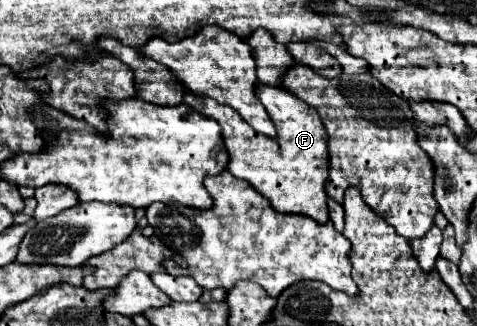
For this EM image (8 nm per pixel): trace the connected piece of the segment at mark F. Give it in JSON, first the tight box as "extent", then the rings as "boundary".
{"extent":[184,84,328,224],"boundary":[[[260,84],[256,90],[260,102],[270,114],[278,138],[268,138],[246,126],[246,122],[238,116],[236,110],[228,106],[220,106],[212,98],[200,98],[194,94],[186,94],[184,102],[192,106],[196,112],[214,118],[222,126],[224,144],[230,154],[228,172],[236,178],[248,180],[264,198],[272,202],[272,208],[278,212],[294,212],[314,218],[318,224],[328,222],[328,196],[324,184],[328,180],[328,134],[320,120],[320,114],[296,98],[294,94]]]}

